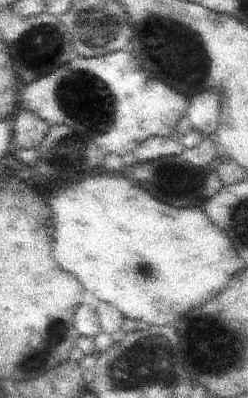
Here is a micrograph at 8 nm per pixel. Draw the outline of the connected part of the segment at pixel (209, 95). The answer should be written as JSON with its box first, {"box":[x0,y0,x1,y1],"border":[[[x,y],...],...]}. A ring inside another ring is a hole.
{"box":[187,89,222,137],"border":[[[200,89],[190,100],[187,118],[193,129],[198,130],[204,137],[213,137],[220,120],[222,106],[220,89]]]}

